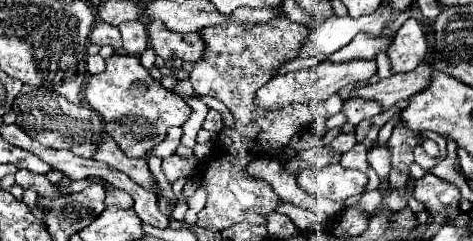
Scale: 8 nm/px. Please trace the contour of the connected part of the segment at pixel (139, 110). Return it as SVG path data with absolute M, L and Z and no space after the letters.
M113 53L107 59L105 71L89 77L85 99L89 107L103 117L105 131L115 139L127 157L145 157L165 139L169 127L183 125L191 115L191 107L171 89L165 89L159 81L155 81L139 63L137 55Z

